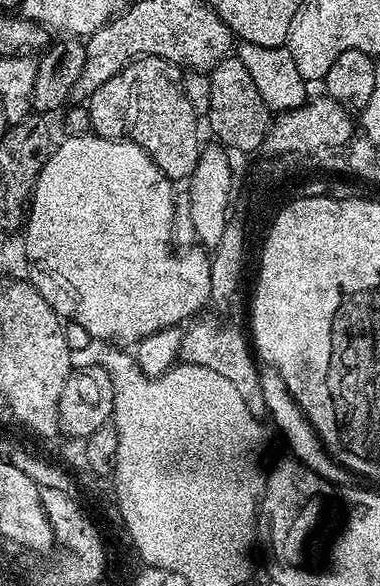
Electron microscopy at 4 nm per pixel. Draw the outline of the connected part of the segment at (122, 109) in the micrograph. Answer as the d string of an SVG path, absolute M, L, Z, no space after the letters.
M138 57L124 66L108 83L104 83L88 98L91 130L99 137L112 137L131 141L140 146L171 182L189 178L198 162L200 144L198 145L198 117L194 114L194 105L182 86L183 70L170 61L159 57Z

